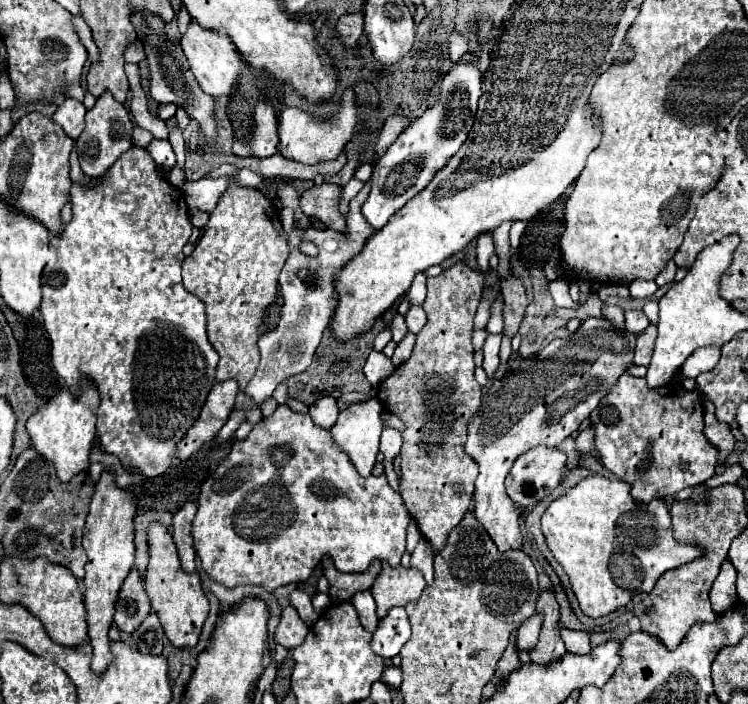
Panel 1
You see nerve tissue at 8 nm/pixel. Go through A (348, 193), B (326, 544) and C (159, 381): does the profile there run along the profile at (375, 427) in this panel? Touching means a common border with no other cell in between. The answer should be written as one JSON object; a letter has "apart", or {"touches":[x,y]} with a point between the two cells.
{"A":"apart","B":{"touches":[347,457]},"C":"apart"}

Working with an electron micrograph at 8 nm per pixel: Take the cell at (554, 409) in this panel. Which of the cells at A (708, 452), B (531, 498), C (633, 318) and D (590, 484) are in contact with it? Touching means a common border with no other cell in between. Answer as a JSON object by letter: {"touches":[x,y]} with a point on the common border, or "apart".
{"A":{"touches":[605,395]},"B":{"touches":[511,467]},"C":{"touches":[631,332]},"D":"apart"}

